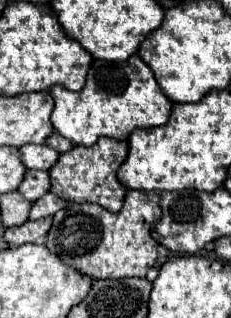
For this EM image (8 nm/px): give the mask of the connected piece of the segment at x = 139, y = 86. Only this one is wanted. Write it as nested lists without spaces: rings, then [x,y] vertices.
[[[138,54],[130,56],[124,62],[94,60],[86,76],[86,86],[82,90],[72,92],[64,86],[54,86],[50,94],[54,98],[52,124],[56,132],[78,146],[92,146],[98,138],[104,136],[128,140],[136,128],[162,126],[170,118],[174,106],[162,88],[154,84],[154,72],[142,62]]]

